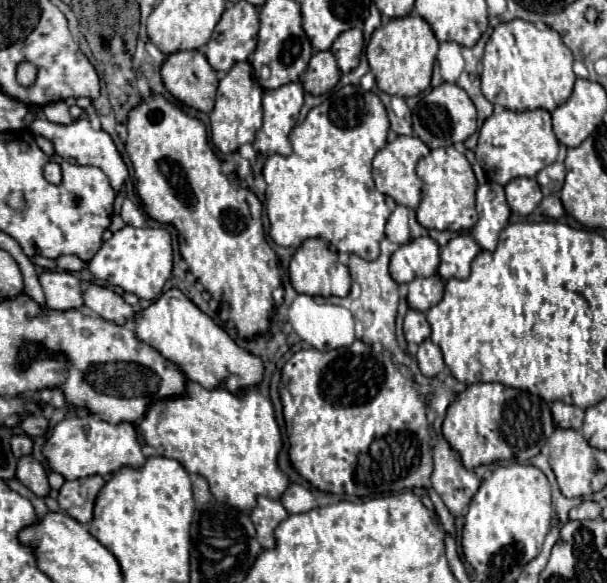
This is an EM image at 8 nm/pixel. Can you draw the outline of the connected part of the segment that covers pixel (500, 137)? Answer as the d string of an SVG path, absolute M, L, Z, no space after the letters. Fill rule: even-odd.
M497 109L489 119L485 119L479 131L479 145L475 157L481 163L489 181L507 185L517 177L535 177L543 167L551 165L557 157L559 141L551 129L551 113L545 109L513 113L509 109Z

